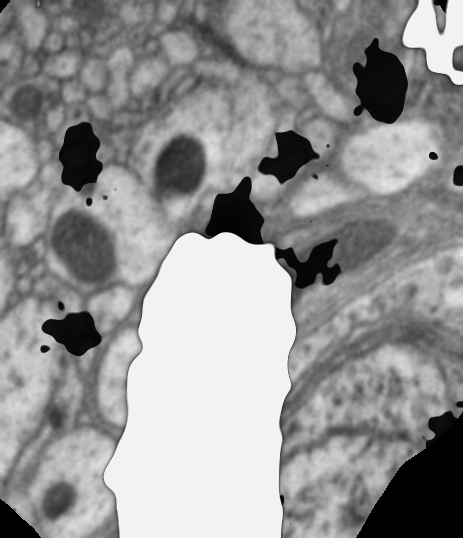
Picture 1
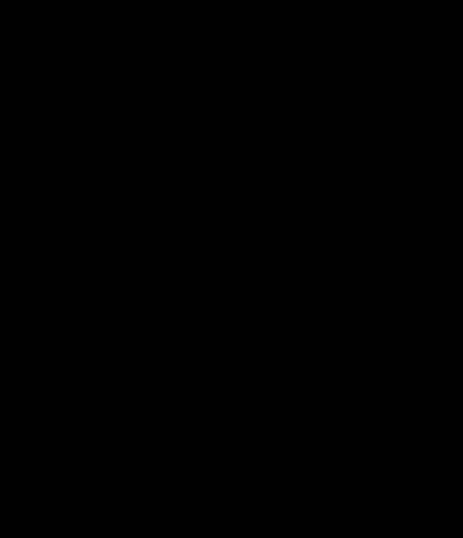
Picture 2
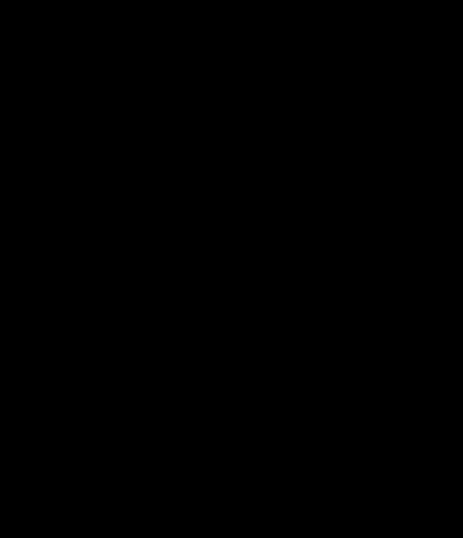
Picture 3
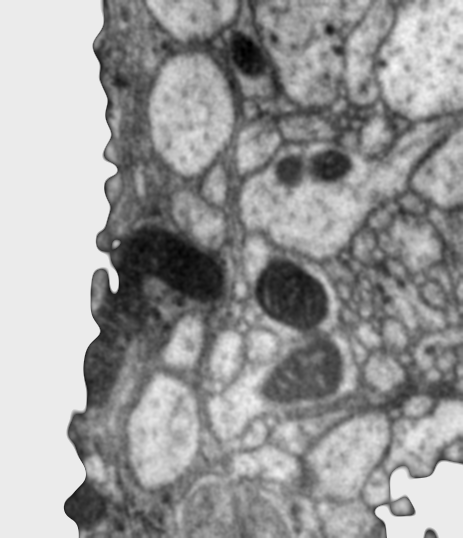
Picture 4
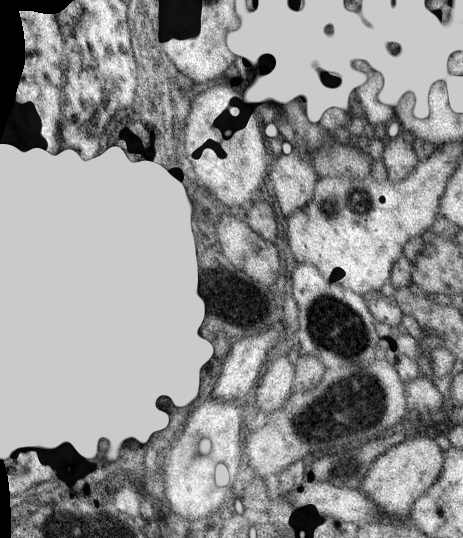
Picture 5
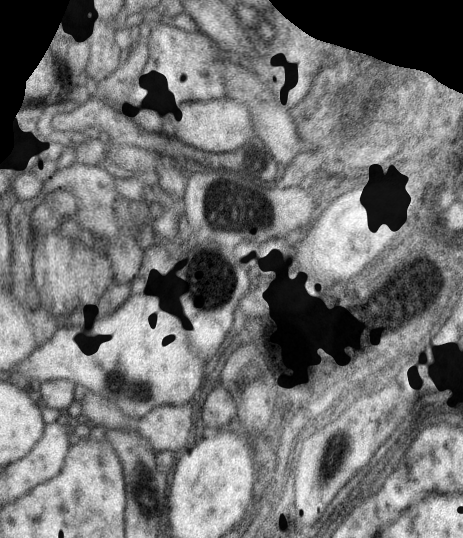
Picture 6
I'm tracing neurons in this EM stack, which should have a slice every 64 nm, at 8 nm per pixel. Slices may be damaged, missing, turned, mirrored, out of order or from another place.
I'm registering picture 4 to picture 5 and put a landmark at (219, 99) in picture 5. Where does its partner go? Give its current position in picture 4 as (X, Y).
(198, 64)

